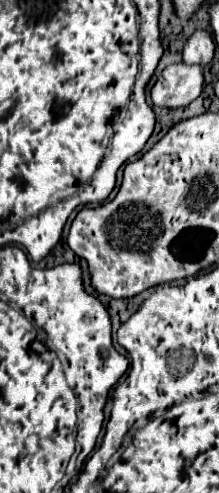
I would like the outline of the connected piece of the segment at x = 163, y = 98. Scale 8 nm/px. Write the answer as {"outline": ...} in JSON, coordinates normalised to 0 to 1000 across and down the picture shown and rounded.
{"outline":[[[785,130],[758,134],[712,170],[694,174],[694,207],[731,219],[831,219],[895,203],[922,187],[922,138],[913,134],[849,134],[849,130]]]}

